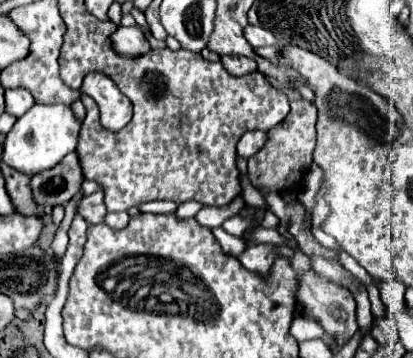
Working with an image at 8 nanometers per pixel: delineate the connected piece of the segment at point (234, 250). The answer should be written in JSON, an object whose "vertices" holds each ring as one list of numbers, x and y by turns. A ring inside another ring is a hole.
{"vertices":[[214,228,212,232,214,232,216,240,220,242,222,250,224,250,228,256,234,256,234,258,238,258,238,256,240,256,240,252,244,252,244,248,246,248,246,242,244,242,242,238,230,236,230,234,226,234,222,228]]}

